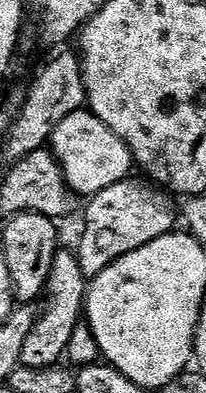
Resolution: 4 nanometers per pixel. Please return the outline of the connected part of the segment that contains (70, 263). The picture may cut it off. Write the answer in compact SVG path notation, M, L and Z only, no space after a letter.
M58 250L53 259L53 269L49 275L47 296L49 305L38 315L35 326L27 334L27 342L23 342L21 364L26 368L46 368L52 364L62 363L66 358L65 351L77 332L77 319L83 316L83 305L87 291L87 279L80 269L80 262L76 251Z

